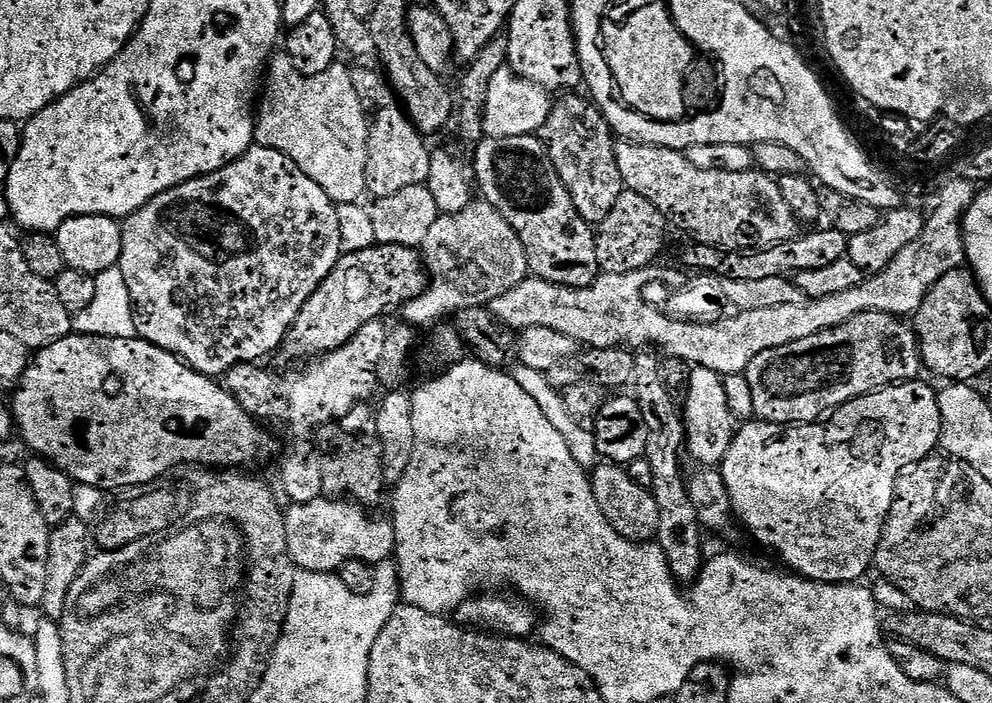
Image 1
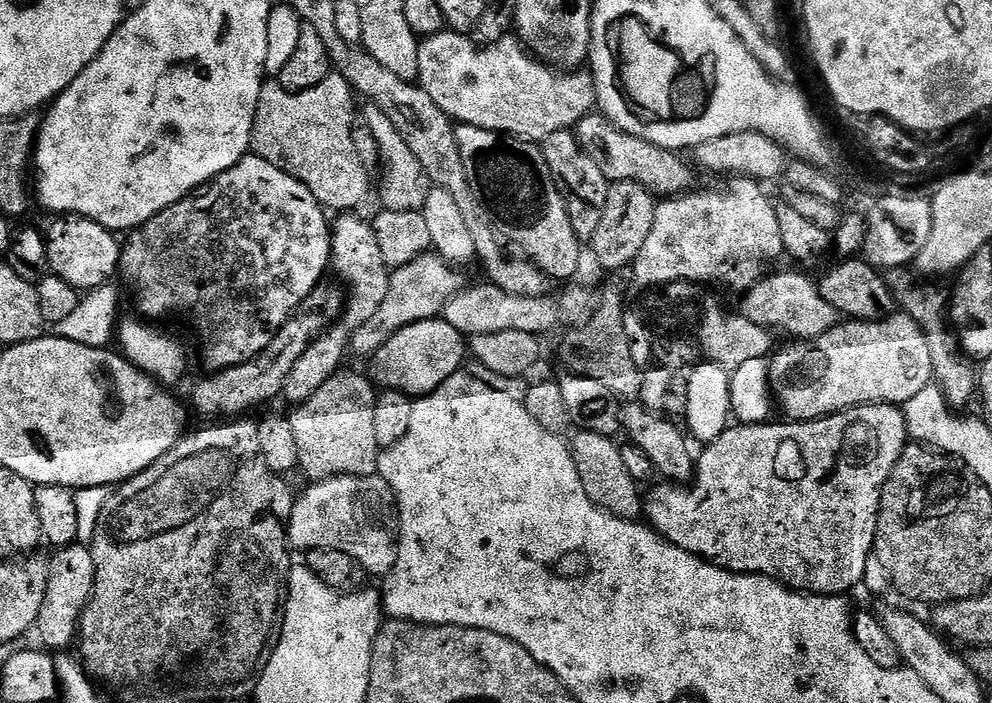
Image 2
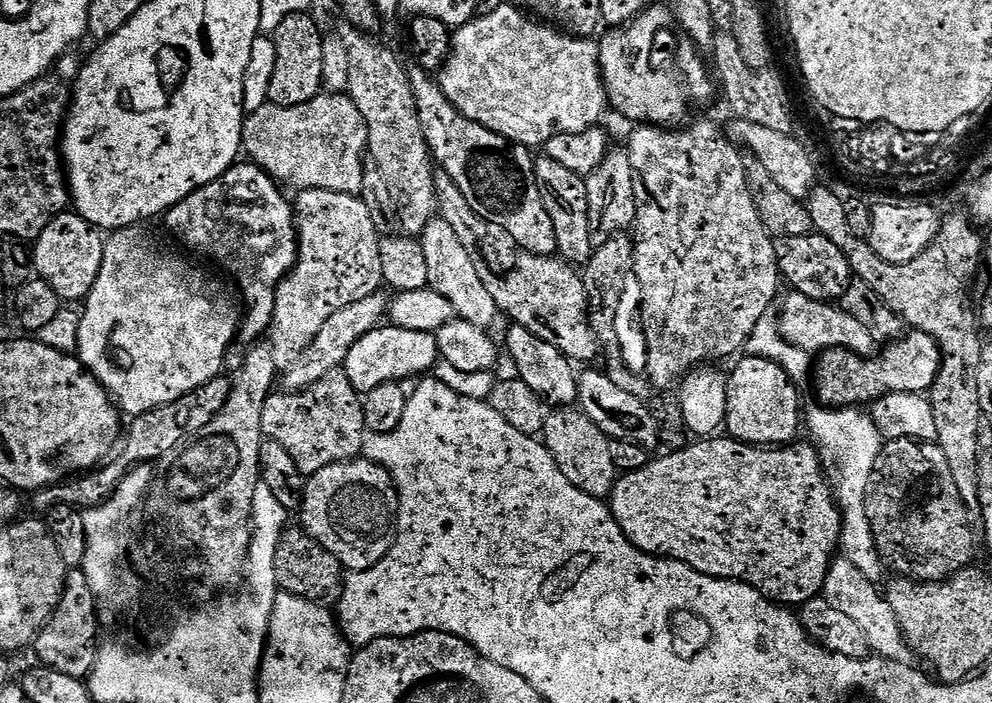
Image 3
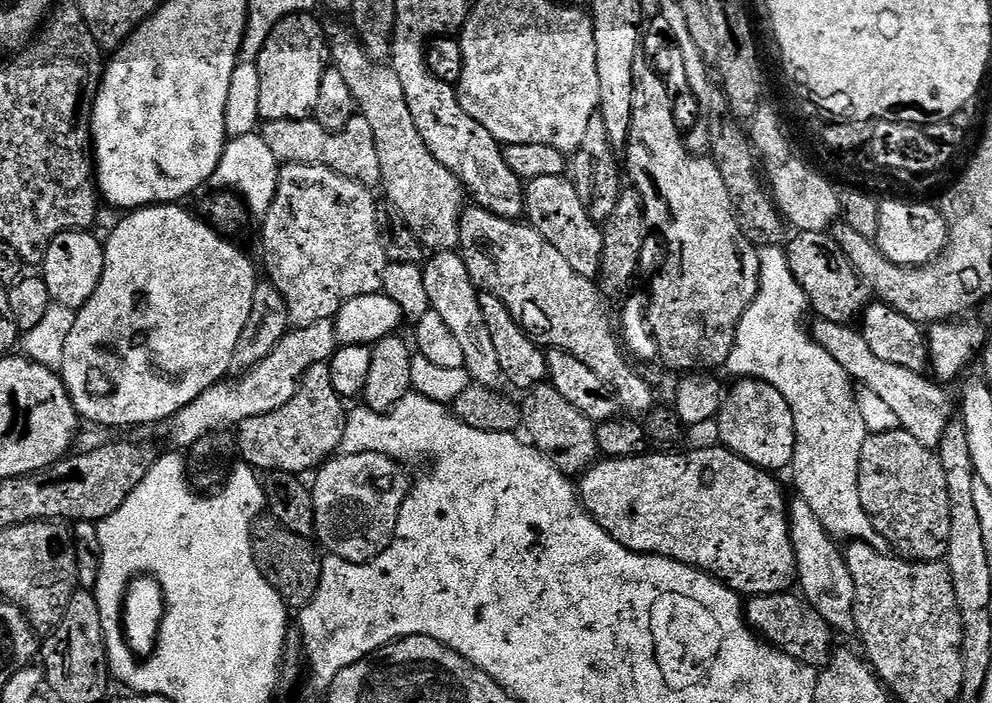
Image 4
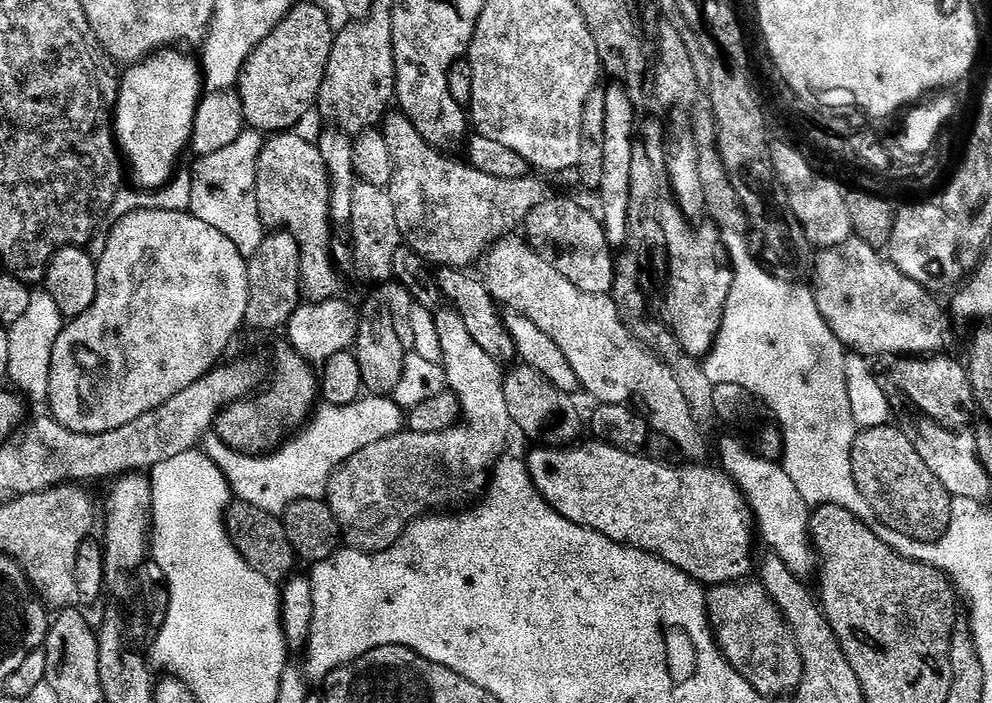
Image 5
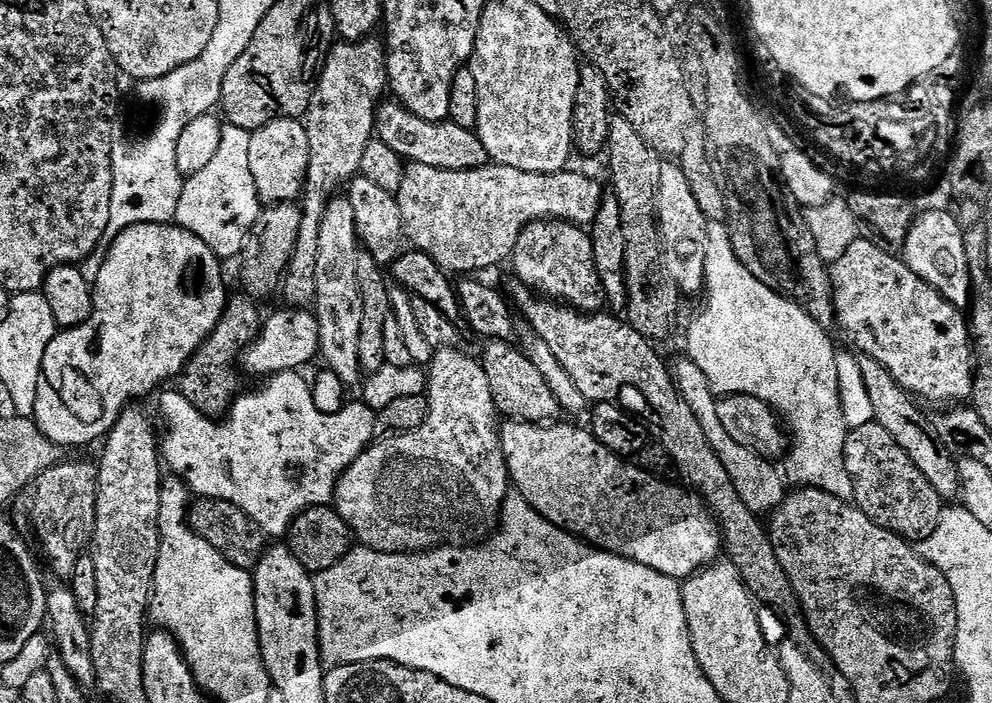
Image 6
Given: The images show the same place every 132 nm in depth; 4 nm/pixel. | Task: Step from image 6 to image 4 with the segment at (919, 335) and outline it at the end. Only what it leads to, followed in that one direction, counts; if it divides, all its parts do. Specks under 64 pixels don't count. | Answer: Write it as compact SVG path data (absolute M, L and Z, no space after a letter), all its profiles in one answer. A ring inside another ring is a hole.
M796 232L787 241L788 268L808 299L808 307L821 320L851 325L870 303L870 289L842 254L842 246L828 232Z

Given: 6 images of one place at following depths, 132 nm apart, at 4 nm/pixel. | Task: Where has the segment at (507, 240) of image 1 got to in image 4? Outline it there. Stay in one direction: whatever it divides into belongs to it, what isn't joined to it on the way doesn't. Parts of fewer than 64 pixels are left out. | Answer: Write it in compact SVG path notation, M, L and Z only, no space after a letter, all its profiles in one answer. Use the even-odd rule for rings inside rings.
M319 320L305 328L292 328L280 339L278 346L274 346L274 350L270 350L270 354L258 362L258 366L243 373L239 379L228 378L216 384L165 421L167 438L173 447L186 450L203 436L235 429L246 418L258 418L258 414L270 414L286 406L286 402L290 402L290 398L294 398L300 389L310 366L328 362L337 349L336 325L332 320Z

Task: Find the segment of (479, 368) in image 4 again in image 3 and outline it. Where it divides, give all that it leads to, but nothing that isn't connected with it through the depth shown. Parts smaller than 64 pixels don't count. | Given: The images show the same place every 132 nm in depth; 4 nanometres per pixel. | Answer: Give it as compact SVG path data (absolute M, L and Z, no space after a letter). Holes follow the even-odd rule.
M439 218L430 221L419 241L426 254L426 266L430 270L428 287L442 294L454 306L459 319L469 320L474 326L485 330L491 329L491 324L498 317L496 303L494 298L490 298L490 290L486 290L482 278L478 278L474 258L470 258L466 246L462 246L458 234L454 234L450 222Z

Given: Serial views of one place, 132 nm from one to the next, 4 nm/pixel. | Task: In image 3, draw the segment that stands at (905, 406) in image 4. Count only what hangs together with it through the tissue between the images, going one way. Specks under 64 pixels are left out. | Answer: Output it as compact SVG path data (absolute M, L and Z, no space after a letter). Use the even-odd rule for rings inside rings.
M789 291L788 297L778 308L778 323L782 338L790 346L798 346L798 350L806 350L809 354L819 354L831 348L845 348L857 352L859 356L870 356L877 351L878 342L852 315L846 314L832 302L806 298L806 294Z

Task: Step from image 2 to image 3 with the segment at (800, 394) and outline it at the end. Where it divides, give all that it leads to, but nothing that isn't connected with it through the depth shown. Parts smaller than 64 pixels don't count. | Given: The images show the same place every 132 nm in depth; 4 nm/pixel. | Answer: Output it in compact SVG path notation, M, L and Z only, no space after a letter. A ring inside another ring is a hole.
M908 330L885 348L884 356L859 356L845 348L819 353L814 360L817 401L825 408L854 408L871 405L889 392L924 394L934 386L940 370L940 347L930 334Z

